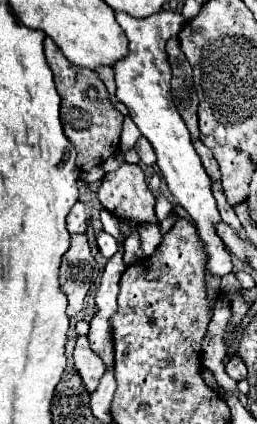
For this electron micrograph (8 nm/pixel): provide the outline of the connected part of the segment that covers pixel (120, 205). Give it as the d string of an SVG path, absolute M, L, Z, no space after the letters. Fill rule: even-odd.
M124 163L117 171L106 173L97 196L99 202L119 220L129 220L135 226L157 222L153 210L155 194L149 190L138 164Z

